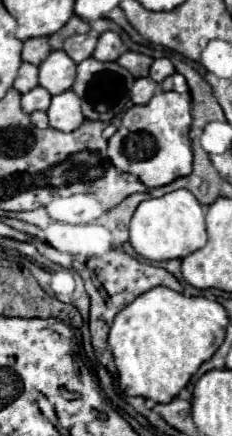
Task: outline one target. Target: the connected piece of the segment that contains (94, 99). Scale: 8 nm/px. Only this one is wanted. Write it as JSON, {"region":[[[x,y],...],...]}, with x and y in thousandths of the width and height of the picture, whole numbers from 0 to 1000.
{"region":[[[375,133],[332,151],[332,183],[315,193],[315,211],[358,234],[358,266],[375,275],[487,275],[513,266],[556,239],[556,202],[573,197],[582,179],[556,161],[513,151],[504,142],[427,142],[409,133]]]}

